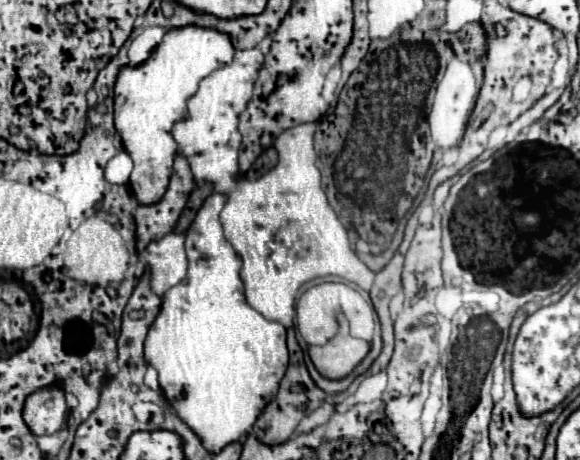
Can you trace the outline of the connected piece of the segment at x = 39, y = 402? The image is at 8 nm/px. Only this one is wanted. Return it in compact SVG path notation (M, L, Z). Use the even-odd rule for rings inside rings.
M42 388L26 398L24 422L34 436L54 434L62 428L68 414L64 392L60 388Z

